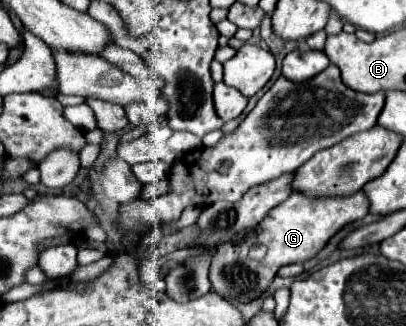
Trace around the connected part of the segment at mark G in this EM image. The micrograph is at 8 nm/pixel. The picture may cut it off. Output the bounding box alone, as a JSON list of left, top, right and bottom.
[209,190,369,302]

